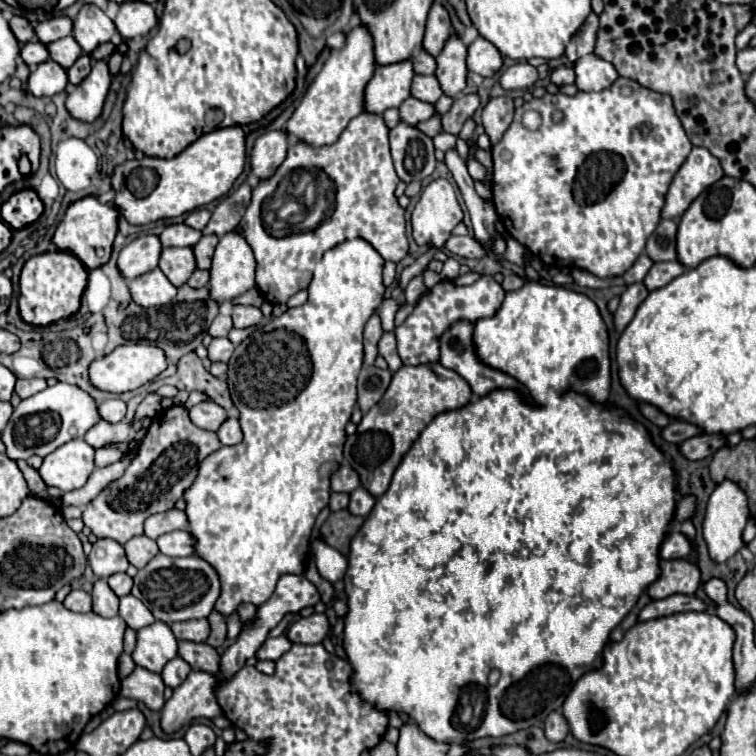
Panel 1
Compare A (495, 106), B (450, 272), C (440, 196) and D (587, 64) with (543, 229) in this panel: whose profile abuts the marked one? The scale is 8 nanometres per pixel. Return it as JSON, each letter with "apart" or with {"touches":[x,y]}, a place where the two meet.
{"A":{"touches":[506,130]},"B":"apart","C":"apart","D":{"touches":[600,90]}}

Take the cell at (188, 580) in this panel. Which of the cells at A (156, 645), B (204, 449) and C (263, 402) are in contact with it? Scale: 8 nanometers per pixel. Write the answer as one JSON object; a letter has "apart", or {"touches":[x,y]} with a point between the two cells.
{"A":{"touches":[162,621]},"B":"apart","C":{"touches":[216,575]}}

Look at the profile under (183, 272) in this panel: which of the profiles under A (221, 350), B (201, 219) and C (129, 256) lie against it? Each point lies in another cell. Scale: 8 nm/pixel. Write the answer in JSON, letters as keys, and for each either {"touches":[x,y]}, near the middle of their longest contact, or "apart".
{"A":"apart","B":"apart","C":{"touches":[159,257]}}

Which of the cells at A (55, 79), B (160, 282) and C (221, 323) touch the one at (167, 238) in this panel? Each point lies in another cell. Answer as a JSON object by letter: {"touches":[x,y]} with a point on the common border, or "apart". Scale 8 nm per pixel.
{"A":"apart","B":"apart","C":"apart"}

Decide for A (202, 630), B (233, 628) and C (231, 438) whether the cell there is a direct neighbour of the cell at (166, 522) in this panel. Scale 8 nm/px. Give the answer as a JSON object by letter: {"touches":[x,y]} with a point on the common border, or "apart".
{"A":"apart","B":"apart","C":"apart"}

